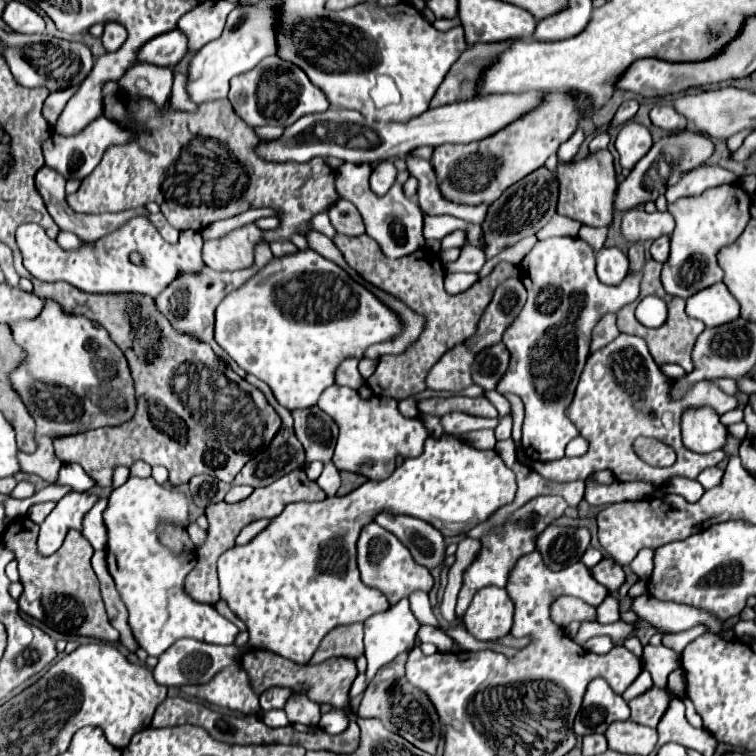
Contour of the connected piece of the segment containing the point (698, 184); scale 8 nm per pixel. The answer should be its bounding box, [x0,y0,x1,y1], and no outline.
[665,166,737,202]

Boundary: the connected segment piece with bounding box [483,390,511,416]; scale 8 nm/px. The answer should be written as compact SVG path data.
M485 390L483 394L485 394L485 398L487 398L487 400L489 400L497 410L499 410L501 416L511 414L511 406L509 406L509 402L507 402L505 396L501 396L501 394L497 394L497 392L489 392L489 390Z

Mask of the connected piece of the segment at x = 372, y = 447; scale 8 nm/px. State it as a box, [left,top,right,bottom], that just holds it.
[317,384,429,480]

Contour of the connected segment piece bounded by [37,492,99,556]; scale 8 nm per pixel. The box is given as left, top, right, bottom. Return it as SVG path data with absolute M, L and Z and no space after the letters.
M71 492L63 496L53 512L45 518L45 522L39 526L39 538L37 538L37 550L43 556L55 554L69 530L81 530L83 516L89 512L89 508L99 500L97 494L87 492Z

